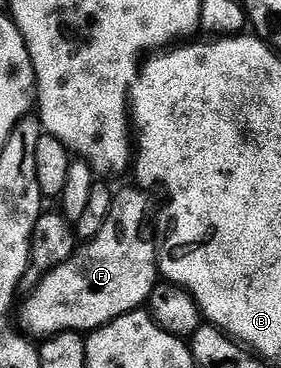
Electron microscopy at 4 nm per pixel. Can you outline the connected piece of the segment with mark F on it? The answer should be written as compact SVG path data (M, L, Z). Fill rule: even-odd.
M89 239L86 245L77 247L77 254L43 275L46 277L22 308L22 324L31 337L49 338L56 332L89 334L126 312L141 309L149 301L160 276L158 248L153 252L110 252L112 244L108 242L112 240L101 239L97 244Z

